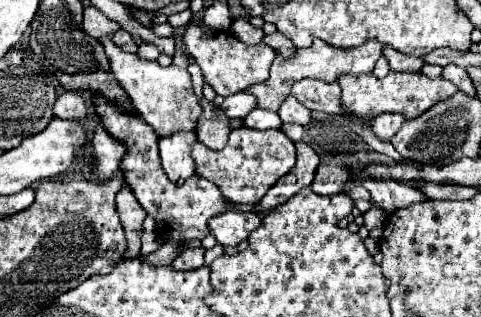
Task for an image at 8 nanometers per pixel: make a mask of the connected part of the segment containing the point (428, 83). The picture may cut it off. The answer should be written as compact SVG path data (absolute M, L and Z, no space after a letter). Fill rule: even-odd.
M390 72L382 80L376 78L374 74L366 74L366 76L346 74L346 76L340 76L338 82L342 88L342 104L346 104L346 108L350 108L350 112L354 112L356 116L362 116L364 120L374 120L374 116L384 114L384 112L402 114L408 120L418 118L438 100L444 100L446 96L454 94L454 84L450 84L442 76L428 78L424 72L414 72L414 74Z

